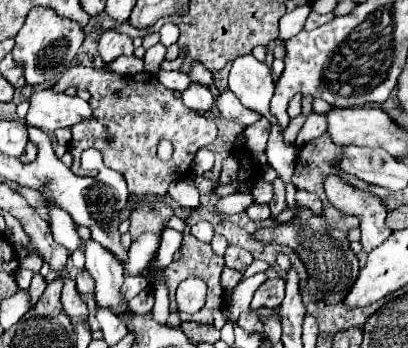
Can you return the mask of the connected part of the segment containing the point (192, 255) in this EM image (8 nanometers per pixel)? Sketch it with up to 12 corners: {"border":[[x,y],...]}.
{"border":[[193,235],[183,241],[183,259],[167,275],[170,305],[187,277],[207,283],[207,305],[193,321],[213,323],[223,305],[223,257]]}

